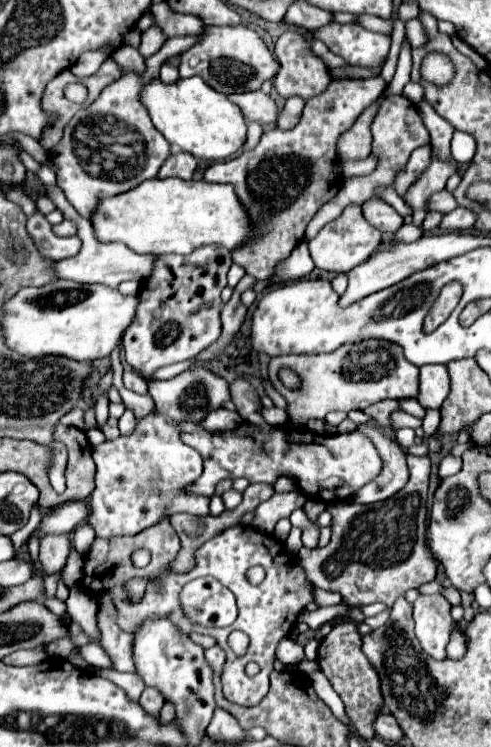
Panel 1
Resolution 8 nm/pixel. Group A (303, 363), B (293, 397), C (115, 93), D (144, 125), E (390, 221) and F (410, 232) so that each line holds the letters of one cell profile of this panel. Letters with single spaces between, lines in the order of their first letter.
A B
C D
E
F

